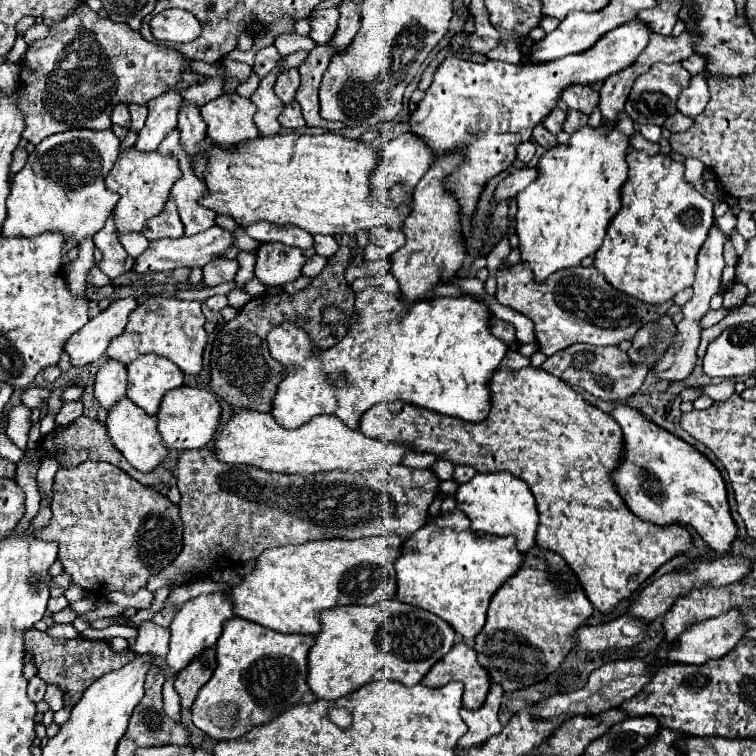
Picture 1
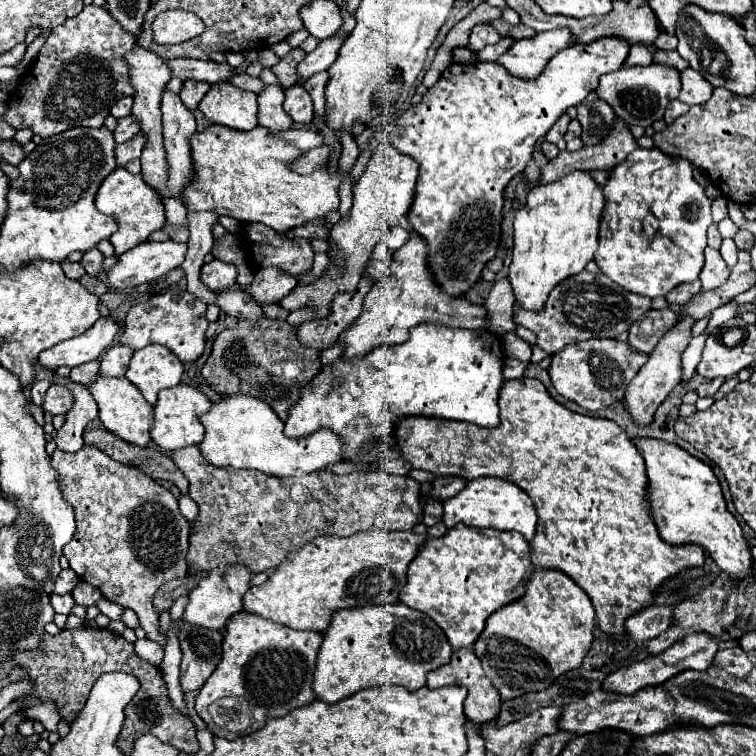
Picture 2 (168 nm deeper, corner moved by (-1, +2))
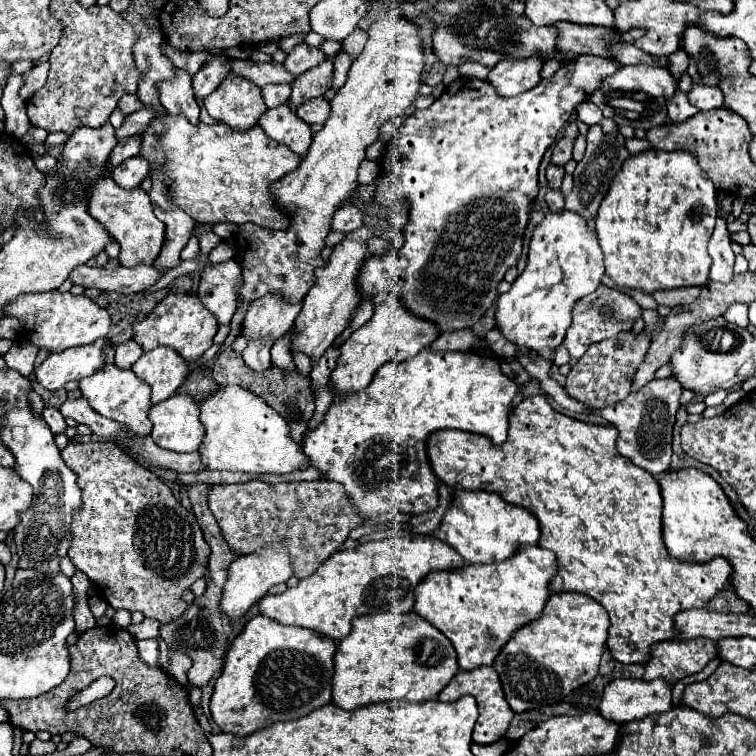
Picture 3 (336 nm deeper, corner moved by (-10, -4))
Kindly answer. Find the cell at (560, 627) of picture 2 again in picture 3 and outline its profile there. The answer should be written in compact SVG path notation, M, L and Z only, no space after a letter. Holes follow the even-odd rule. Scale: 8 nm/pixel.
M572 592L552 594L542 616L516 630L514 638L494 660L510 708L518 714L542 710L544 706L562 702L572 690L594 680L606 638L608 614L596 600Z

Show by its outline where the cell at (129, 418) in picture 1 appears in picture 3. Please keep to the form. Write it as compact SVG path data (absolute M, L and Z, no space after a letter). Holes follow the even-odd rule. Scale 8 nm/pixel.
M104 362L98 372L94 372L90 378L84 378L80 382L80 392L98 414L128 426L130 430L134 430L134 434L148 436L152 432L152 422L148 418L148 410L152 406L150 386L138 376L134 376L132 370L122 370L112 362Z

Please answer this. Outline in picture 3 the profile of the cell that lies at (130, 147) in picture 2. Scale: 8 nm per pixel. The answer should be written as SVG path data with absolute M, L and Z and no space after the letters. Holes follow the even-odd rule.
M138 156L132 158L132 160L122 162L112 172L114 182L118 182L118 186L120 188L126 188L126 190L132 190L132 188L140 186L146 176L148 176L148 160L138 158Z

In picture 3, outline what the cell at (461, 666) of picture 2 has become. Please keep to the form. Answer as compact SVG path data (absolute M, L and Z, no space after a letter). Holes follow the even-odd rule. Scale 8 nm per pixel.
M480 666L476 670L460 670L452 680L450 684L440 692L438 700L440 702L454 702L454 700L460 700L462 696L474 696L478 700L478 708L480 708L480 718L476 720L476 728L474 728L474 742L476 744L494 744L498 740L504 738L508 726L510 726L510 720L514 716L514 712L510 710L510 706L506 704L506 698L504 698L504 692L502 692L502 686L500 686L500 680L498 680L498 674L492 666Z

